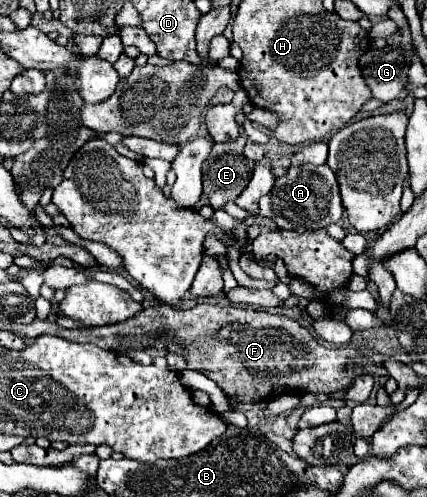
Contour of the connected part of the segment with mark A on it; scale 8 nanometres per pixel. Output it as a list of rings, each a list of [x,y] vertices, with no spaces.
[[[304,164],[304,166],[290,166],[288,174],[276,180],[274,188],[266,196],[262,196],[260,210],[256,216],[274,220],[278,228],[286,228],[286,230],[294,228],[296,232],[308,232],[340,222],[342,212],[344,208],[342,208],[340,190],[334,172],[326,164],[324,166]]]

